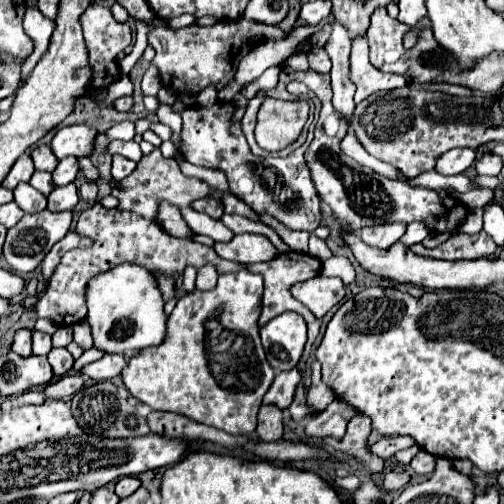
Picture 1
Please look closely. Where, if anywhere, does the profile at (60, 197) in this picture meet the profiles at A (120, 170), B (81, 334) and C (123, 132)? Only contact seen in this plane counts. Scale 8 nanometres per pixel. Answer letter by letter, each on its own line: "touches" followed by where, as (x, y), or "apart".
A: apart
B: apart
C: apart

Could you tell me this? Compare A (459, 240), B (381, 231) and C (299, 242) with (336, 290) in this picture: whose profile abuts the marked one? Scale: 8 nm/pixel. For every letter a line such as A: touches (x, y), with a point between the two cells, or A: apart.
A: apart
B: apart
C: apart

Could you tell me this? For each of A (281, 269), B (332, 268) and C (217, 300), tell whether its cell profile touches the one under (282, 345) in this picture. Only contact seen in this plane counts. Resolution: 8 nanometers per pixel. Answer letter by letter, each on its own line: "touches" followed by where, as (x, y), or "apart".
A: touches (306, 329)
B: apart
C: touches (265, 353)

